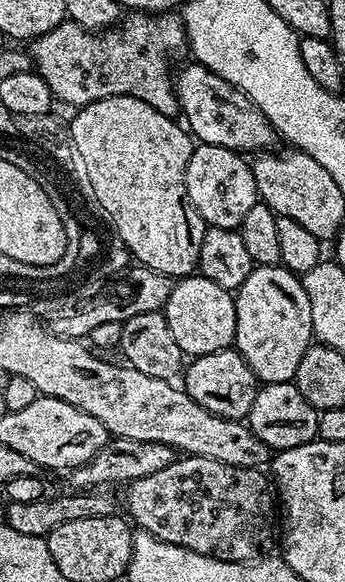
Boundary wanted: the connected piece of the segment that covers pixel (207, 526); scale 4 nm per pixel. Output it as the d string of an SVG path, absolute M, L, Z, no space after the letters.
M180 456L159 472L127 483L123 487L122 506L128 509L127 517L139 529L154 535L159 542L178 544L190 552L227 562L255 562L267 555L264 553L272 546L272 533L278 530L277 515L276 518L272 515L274 490L269 475L260 473L264 472L251 466L222 464L213 458Z

